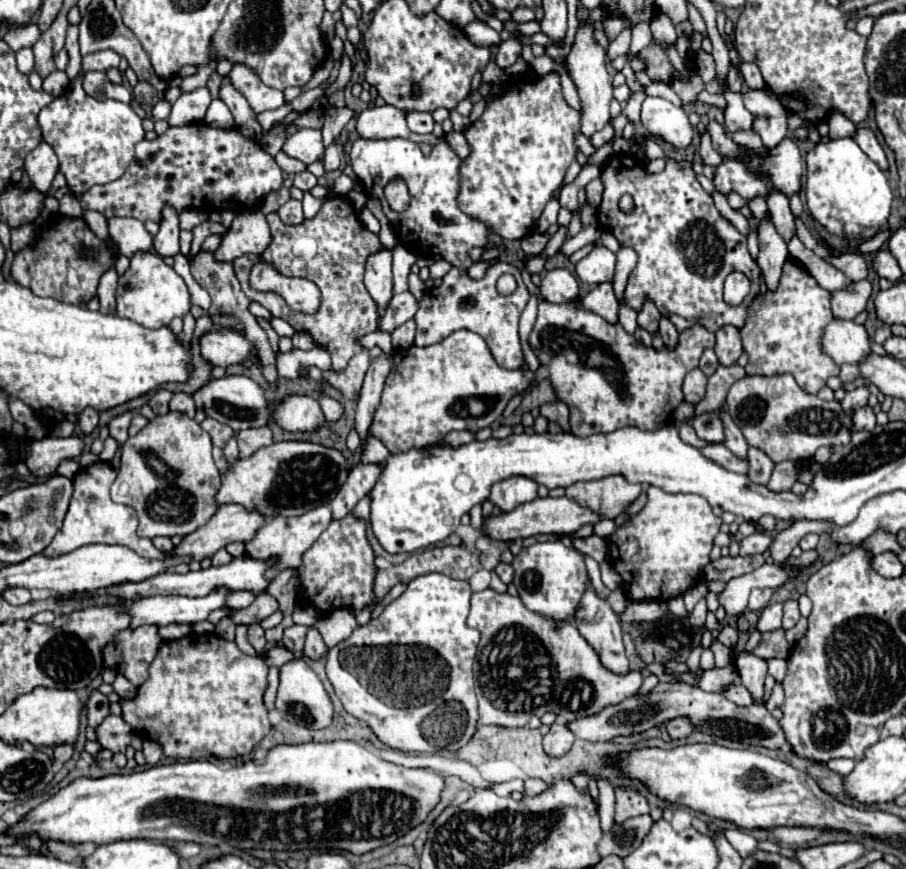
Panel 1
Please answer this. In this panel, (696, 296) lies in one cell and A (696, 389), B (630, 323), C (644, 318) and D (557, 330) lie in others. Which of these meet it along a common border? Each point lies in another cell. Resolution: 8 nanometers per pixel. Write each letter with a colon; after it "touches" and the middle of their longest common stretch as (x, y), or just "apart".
A: apart
B: touches (629, 304)
C: touches (654, 304)
D: touches (699, 323)

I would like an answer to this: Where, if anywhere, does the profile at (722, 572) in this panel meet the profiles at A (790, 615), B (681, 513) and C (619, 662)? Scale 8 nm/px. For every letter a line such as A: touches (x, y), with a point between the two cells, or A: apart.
A: apart
B: touches (704, 568)
C: apart

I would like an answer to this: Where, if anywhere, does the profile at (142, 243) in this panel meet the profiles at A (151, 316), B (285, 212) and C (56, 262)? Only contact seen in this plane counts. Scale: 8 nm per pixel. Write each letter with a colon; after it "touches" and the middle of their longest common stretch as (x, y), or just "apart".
A: touches (140, 250)
B: apart
C: touches (116, 246)

